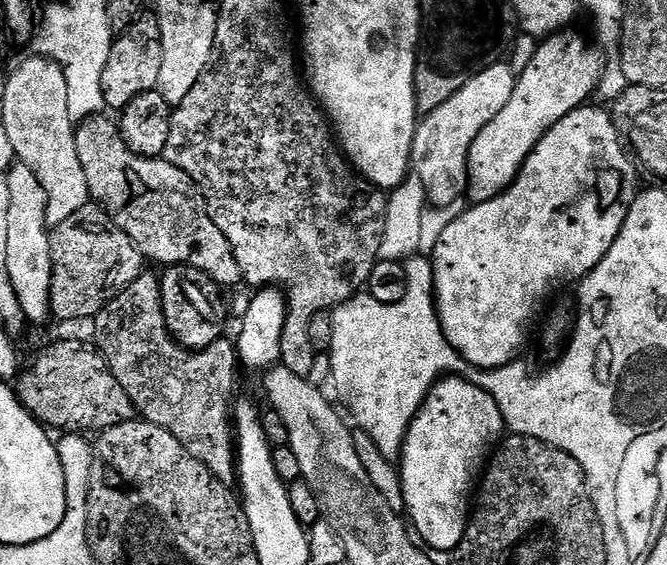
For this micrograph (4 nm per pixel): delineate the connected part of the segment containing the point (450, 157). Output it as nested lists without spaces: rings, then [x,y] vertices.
[[[507,63],[491,64],[489,68],[477,72],[474,78],[470,78],[470,82],[466,82],[466,86],[462,86],[462,90],[458,90],[458,94],[454,94],[454,98],[450,98],[450,102],[442,102],[442,106],[438,106],[438,110],[427,113],[417,123],[416,137],[412,143],[410,168],[422,182],[428,195],[429,205],[437,204],[440,208],[448,208],[459,196],[465,195],[468,186],[470,146],[474,146],[474,138],[478,138],[478,134],[482,134],[484,127],[502,111],[502,106],[506,106],[506,102],[510,102],[510,94],[514,94],[516,77],[517,73],[513,72]]]

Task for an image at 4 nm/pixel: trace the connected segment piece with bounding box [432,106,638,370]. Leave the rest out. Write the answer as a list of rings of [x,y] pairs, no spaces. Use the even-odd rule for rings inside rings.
[[[585,106],[576,108],[562,122],[558,122],[547,134],[538,142],[538,146],[528,157],[526,162],[520,167],[520,173],[516,175],[516,181],[500,196],[495,196],[490,202],[472,204],[469,212],[464,212],[453,224],[448,224],[444,228],[444,233],[440,236],[440,241],[436,244],[436,265],[432,272],[436,275],[434,283],[434,295],[436,297],[436,312],[440,316],[440,325],[444,331],[444,337],[448,339],[448,344],[454,346],[454,350],[473,369],[487,370],[490,368],[501,368],[513,363],[516,356],[524,348],[524,343],[528,340],[528,327],[532,324],[532,319],[536,316],[536,311],[551,298],[552,292],[559,288],[564,288],[567,284],[583,281],[588,273],[593,272],[602,262],[602,258],[614,246],[618,234],[628,217],[630,206],[636,201],[638,187],[636,188],[636,172],[633,161],[627,152],[620,135],[616,133],[616,123],[612,121],[611,111],[600,108]]]

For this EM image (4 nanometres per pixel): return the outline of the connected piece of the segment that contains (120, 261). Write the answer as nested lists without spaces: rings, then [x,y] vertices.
[[[99,206],[78,210],[66,222],[55,225],[50,232],[52,251],[51,315],[60,320],[91,321],[134,278],[142,274],[136,263],[142,260],[136,243],[121,228],[113,225],[108,213]]]

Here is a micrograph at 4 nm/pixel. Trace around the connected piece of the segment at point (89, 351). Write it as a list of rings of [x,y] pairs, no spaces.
[[[60,340],[42,349],[19,382],[20,404],[41,424],[57,428],[60,434],[99,434],[138,416],[134,402],[108,369],[106,358],[89,341]]]

